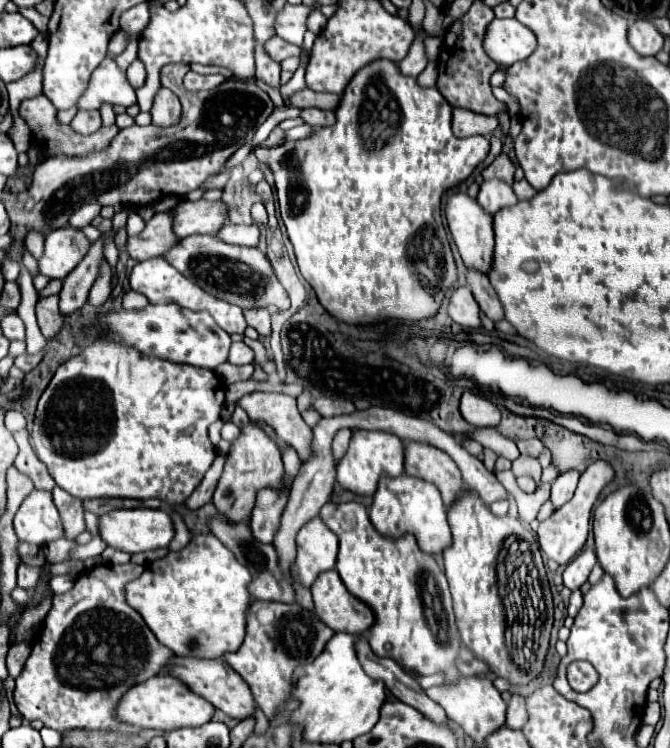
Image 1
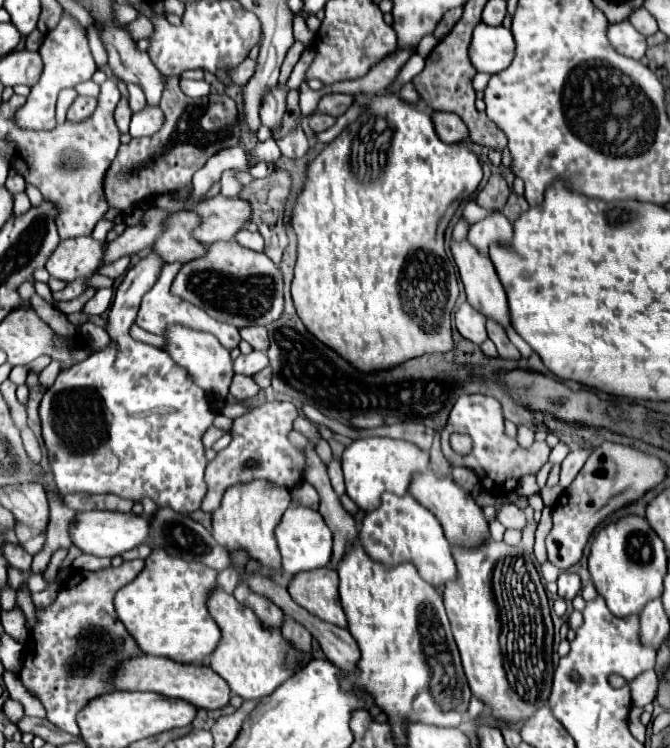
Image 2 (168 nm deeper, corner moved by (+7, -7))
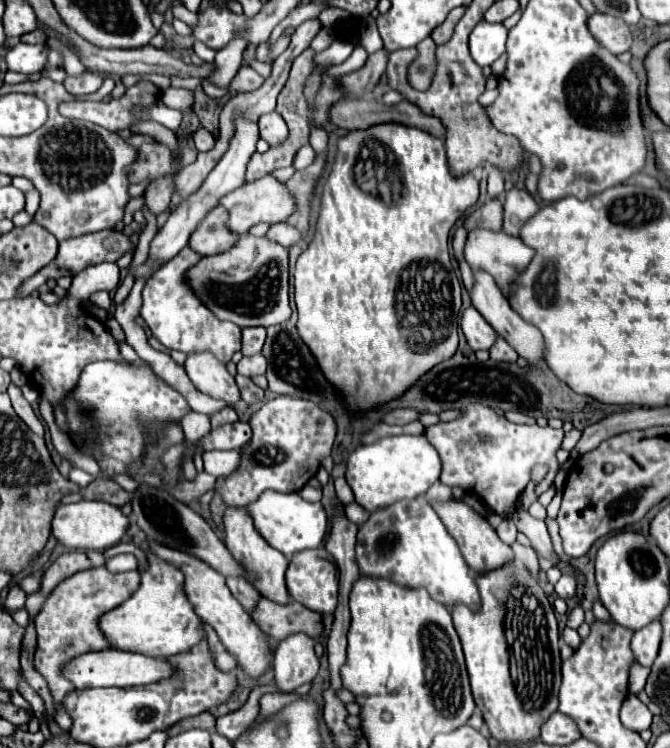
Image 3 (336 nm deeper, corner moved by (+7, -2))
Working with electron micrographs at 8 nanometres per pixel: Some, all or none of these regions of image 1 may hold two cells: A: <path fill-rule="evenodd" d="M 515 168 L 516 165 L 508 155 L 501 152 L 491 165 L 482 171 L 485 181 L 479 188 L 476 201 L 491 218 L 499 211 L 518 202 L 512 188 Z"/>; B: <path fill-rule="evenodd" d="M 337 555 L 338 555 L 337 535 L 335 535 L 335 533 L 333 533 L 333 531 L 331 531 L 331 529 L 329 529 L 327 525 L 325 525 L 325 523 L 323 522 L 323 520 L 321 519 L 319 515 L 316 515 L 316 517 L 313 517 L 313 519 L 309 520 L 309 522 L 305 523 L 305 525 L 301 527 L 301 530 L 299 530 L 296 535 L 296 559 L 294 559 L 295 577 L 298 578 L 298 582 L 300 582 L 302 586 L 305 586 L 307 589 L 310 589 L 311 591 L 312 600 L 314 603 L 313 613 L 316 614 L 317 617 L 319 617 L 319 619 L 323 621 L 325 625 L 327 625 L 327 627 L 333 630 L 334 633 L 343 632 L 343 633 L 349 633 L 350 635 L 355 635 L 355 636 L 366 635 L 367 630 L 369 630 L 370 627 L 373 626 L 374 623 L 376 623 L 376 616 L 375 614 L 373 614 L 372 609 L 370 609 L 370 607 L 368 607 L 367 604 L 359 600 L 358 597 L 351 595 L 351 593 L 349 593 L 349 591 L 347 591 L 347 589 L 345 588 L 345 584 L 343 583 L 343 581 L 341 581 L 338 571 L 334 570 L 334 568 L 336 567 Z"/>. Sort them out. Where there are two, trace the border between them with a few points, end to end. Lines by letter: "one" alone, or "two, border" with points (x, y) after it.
A: two, border (485, 180), (494, 177), (500, 178), (511, 186)
B: two, border (333, 570), (325, 570), (321, 573), (310, 588)

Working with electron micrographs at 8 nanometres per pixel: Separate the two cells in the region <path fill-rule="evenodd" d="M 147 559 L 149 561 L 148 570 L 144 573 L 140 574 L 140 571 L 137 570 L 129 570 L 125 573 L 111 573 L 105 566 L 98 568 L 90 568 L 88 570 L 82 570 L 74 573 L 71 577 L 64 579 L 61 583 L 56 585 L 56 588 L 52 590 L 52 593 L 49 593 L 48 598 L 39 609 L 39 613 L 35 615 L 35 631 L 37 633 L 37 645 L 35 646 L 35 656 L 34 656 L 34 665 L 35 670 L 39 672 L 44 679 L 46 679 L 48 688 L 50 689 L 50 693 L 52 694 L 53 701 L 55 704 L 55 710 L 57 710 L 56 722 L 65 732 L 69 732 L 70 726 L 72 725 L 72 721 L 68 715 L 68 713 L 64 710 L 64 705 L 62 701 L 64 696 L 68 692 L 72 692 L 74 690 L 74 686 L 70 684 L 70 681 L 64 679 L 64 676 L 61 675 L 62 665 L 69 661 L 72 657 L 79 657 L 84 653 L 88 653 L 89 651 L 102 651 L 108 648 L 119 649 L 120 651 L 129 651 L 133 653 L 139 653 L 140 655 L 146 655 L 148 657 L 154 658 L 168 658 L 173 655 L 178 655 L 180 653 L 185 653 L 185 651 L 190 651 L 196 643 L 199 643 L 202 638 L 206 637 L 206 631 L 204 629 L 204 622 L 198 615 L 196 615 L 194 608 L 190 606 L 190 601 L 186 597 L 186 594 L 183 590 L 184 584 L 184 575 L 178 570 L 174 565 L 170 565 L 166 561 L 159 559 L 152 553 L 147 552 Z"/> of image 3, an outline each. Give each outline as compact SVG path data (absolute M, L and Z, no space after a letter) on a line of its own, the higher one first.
M147 552L148 570L141 574L136 592L118 607L98 618L111 648L154 658L168 658L190 651L206 637L204 622L196 615L183 590L184 575L174 565Z
M105 566L82 570L58 583L42 604L39 613L35 615L35 670L46 679L57 710L56 722L65 732L69 732L72 721L65 712L62 701L66 693L72 692L75 687L61 675L62 665L72 657L79 657L89 651L111 648L100 630L98 618L127 601L140 583L141 574L137 570L111 573Z

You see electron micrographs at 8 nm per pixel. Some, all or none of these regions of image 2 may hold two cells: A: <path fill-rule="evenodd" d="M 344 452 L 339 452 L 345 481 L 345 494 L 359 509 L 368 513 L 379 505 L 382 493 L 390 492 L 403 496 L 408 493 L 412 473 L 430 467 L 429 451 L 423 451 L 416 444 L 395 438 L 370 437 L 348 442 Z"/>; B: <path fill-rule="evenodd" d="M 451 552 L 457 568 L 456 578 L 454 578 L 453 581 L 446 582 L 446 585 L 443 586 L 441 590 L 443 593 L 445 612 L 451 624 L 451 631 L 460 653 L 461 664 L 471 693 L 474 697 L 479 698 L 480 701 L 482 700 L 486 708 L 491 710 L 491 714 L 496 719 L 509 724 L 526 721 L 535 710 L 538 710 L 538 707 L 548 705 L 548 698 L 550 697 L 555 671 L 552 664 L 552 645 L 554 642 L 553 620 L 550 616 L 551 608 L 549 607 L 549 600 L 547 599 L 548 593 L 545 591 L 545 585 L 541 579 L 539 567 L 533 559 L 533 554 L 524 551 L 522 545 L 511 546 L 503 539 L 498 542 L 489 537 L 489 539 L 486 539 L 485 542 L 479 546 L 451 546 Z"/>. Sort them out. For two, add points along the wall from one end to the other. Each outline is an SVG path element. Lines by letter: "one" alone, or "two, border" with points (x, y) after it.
A: one
B: one

